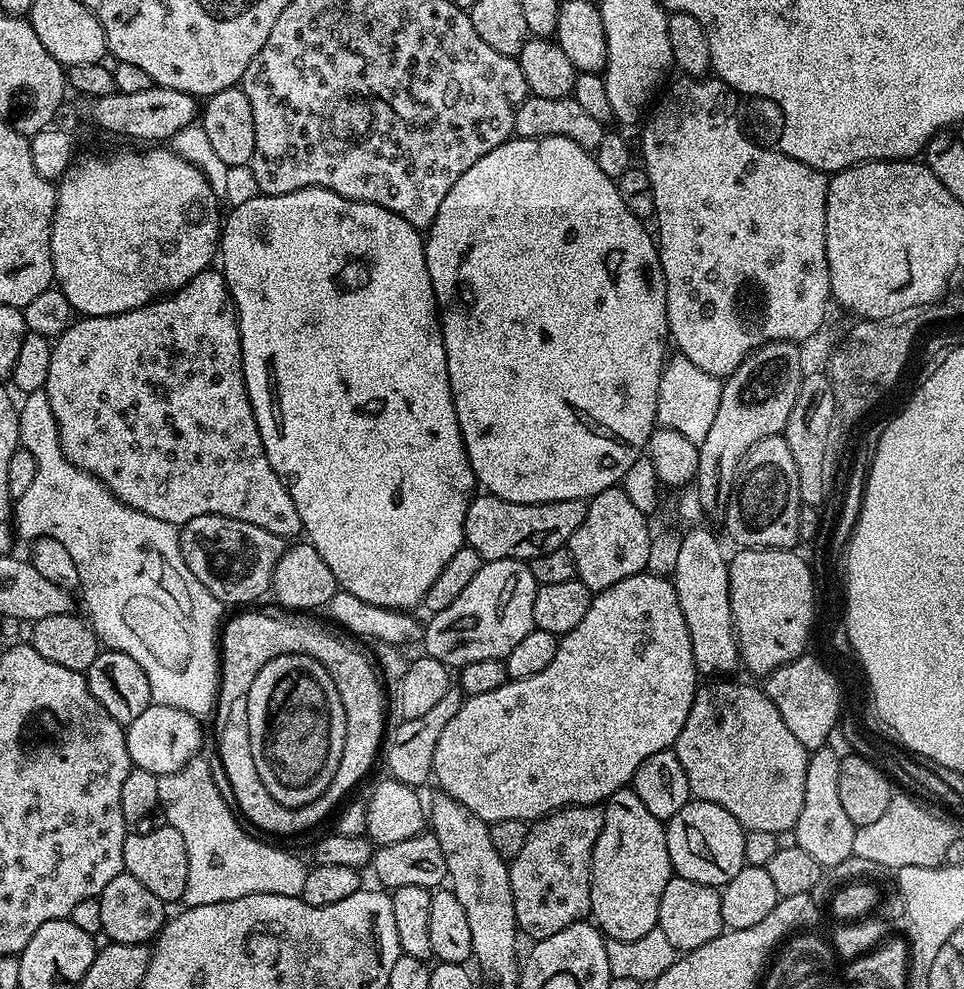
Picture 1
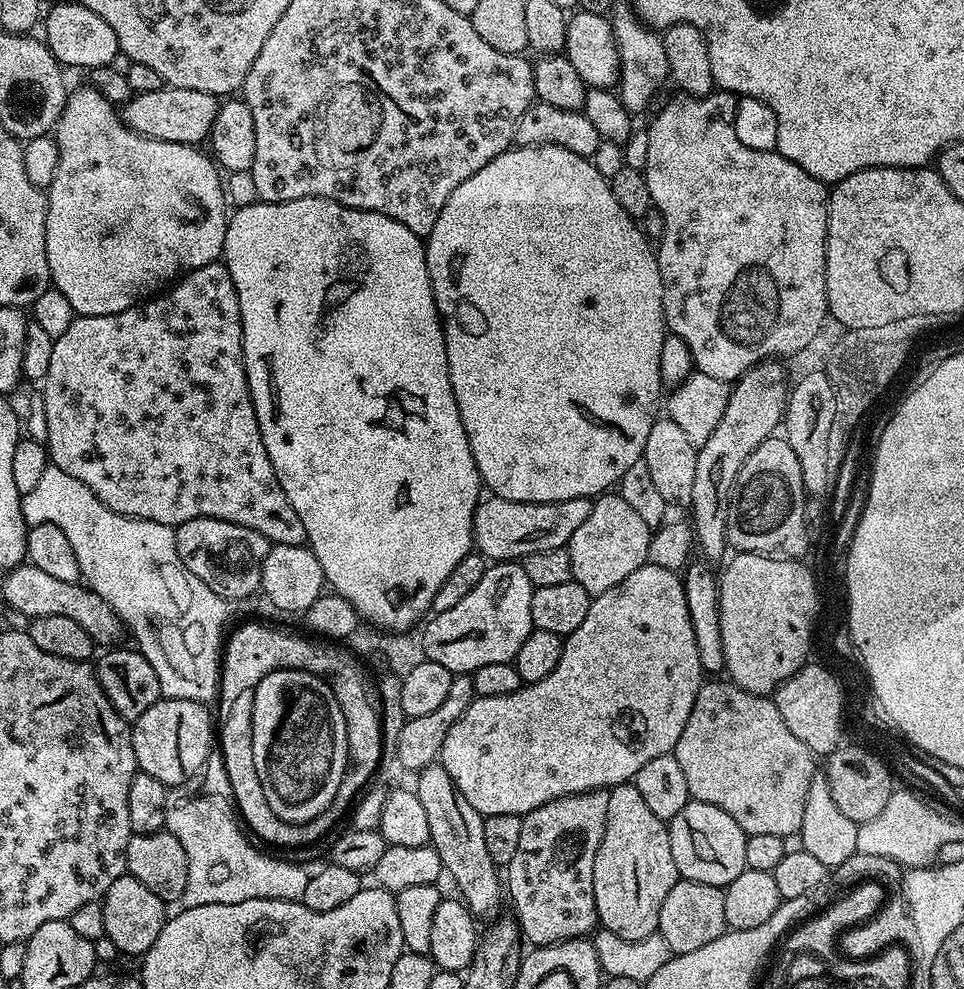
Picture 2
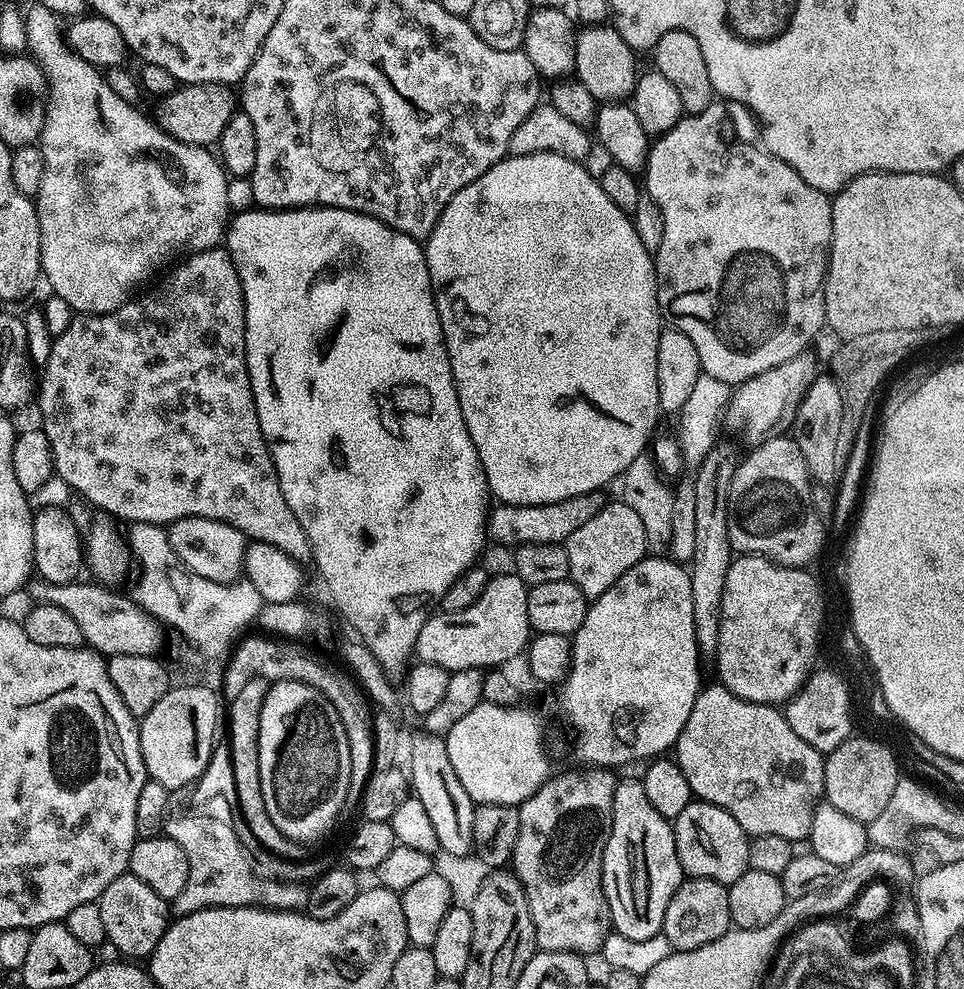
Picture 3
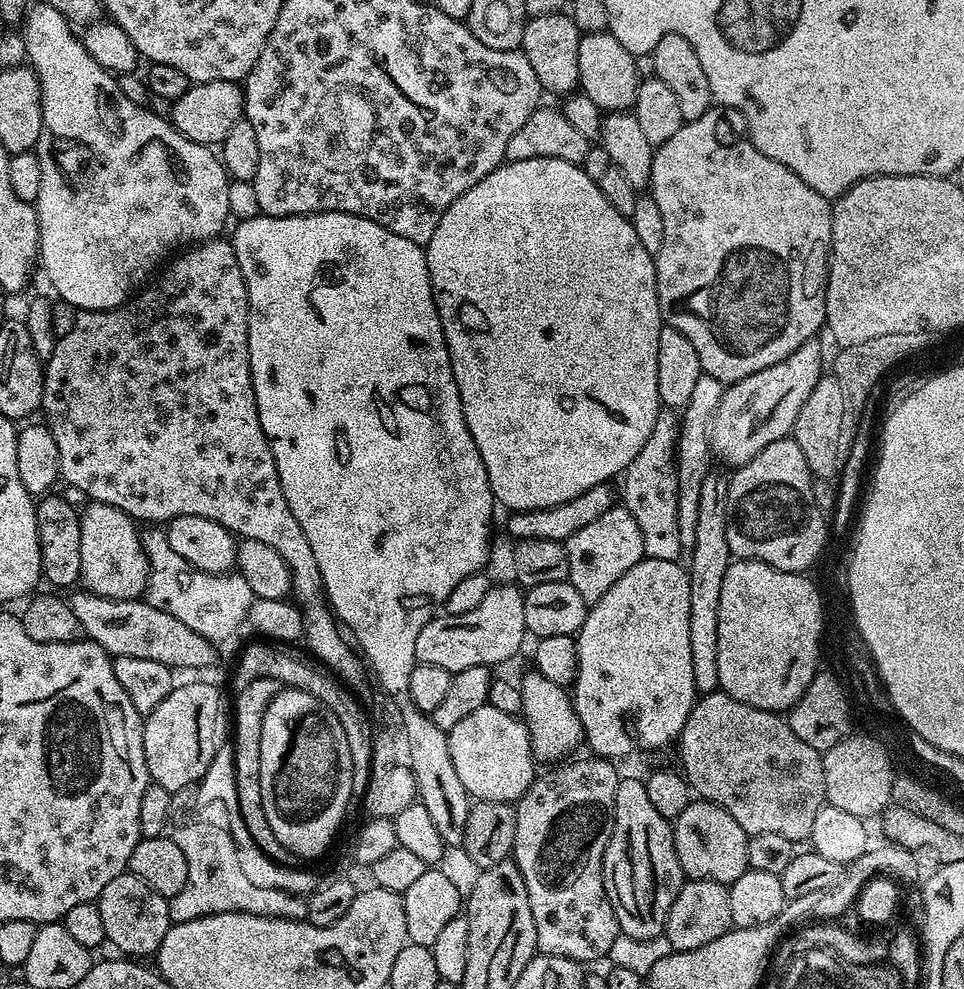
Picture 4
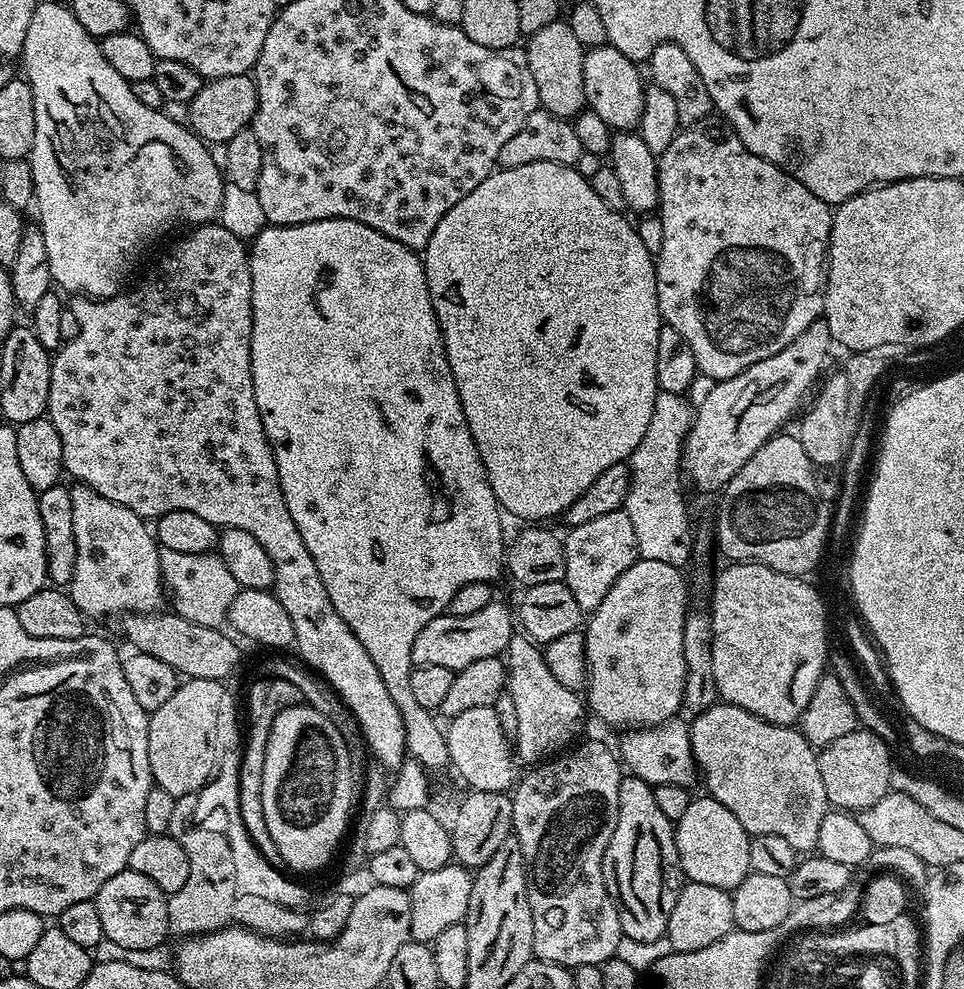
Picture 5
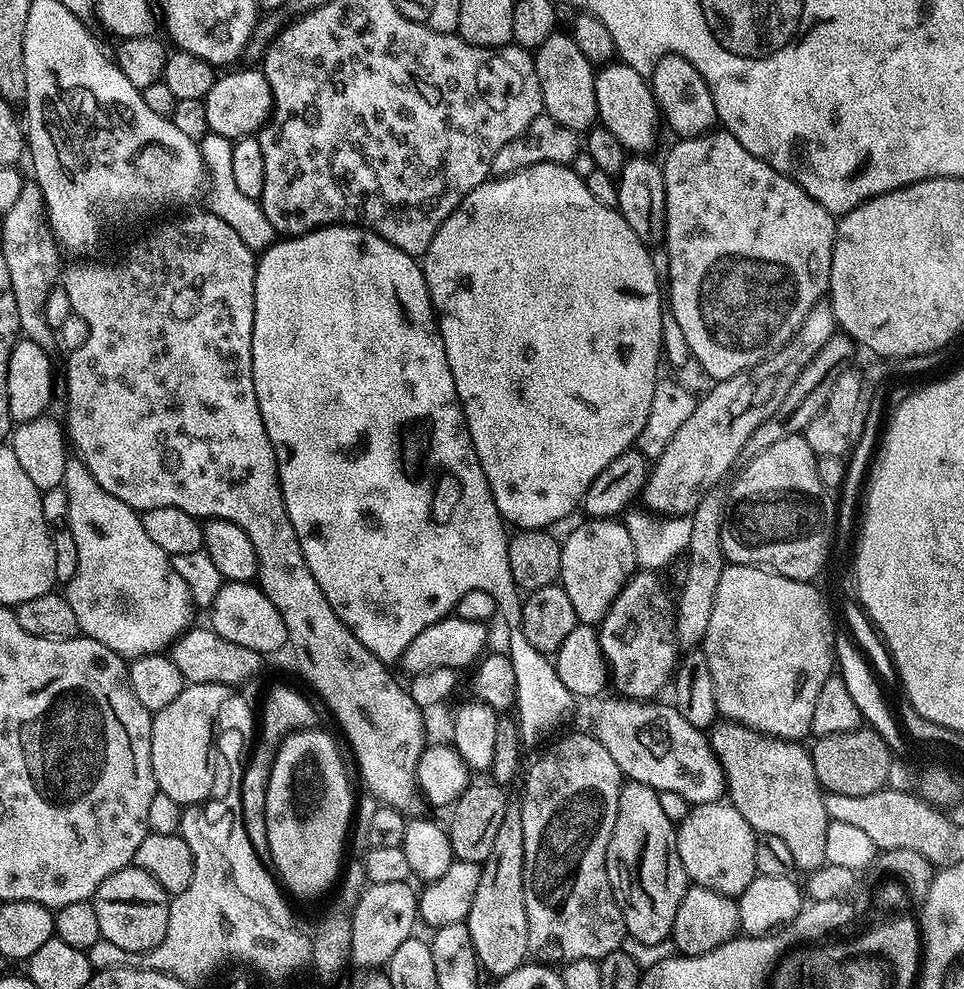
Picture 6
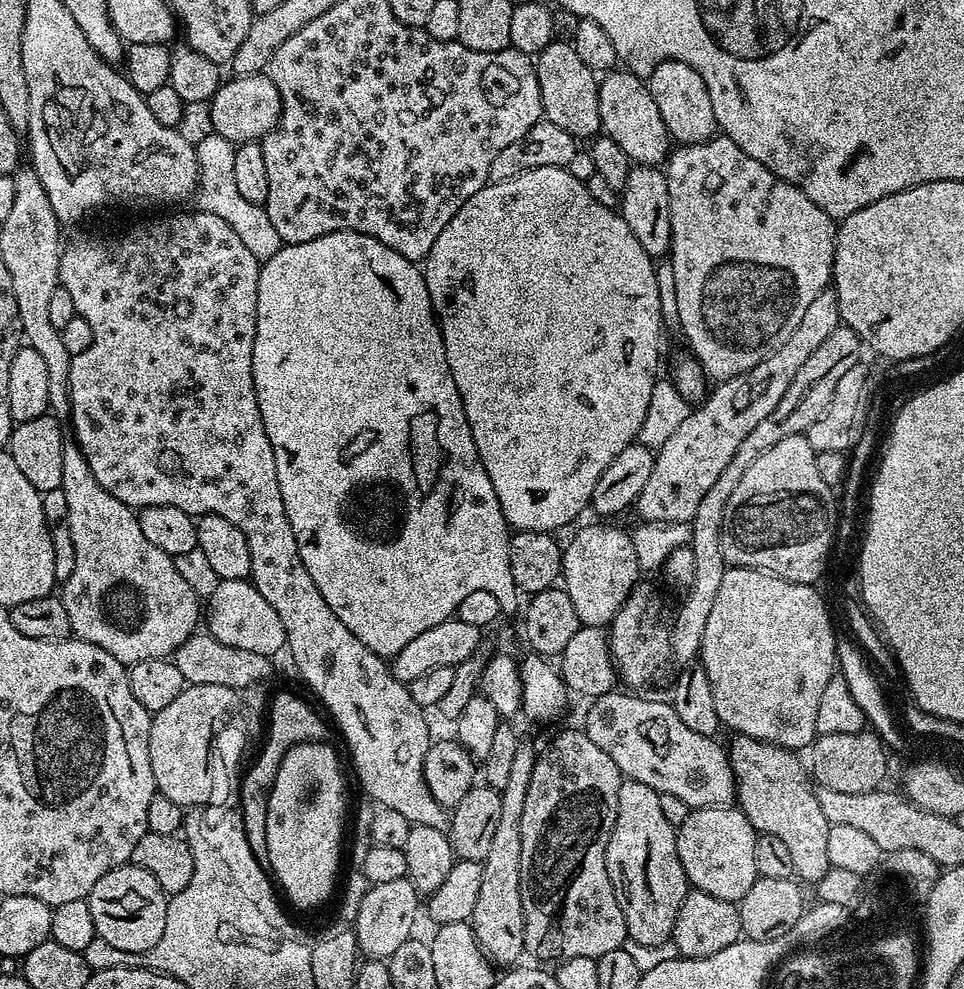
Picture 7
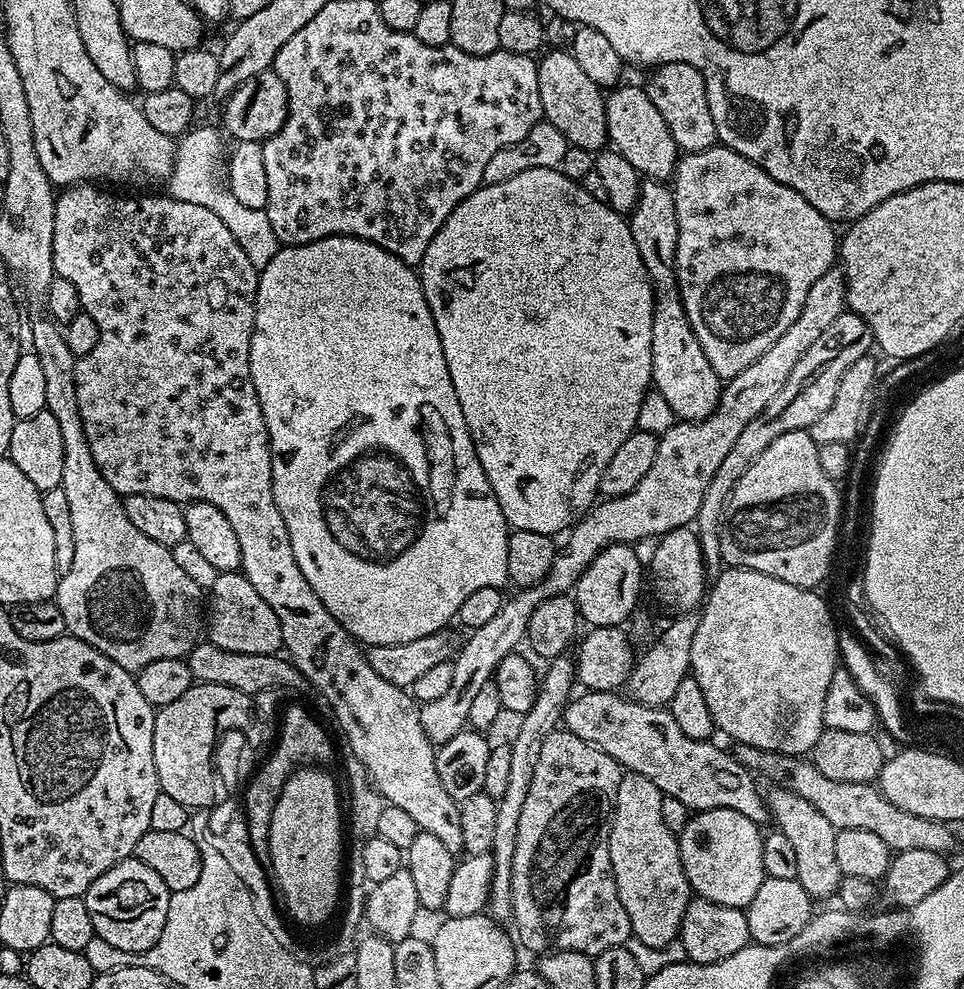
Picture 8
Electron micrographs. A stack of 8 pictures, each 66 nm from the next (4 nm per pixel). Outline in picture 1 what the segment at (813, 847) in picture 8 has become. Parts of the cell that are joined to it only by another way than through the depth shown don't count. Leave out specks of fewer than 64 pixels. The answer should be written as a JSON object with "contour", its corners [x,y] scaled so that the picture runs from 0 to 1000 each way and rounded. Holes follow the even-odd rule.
{"contour":[[[759,686],[748,687],[746,689],[748,692],[734,692],[731,696],[730,693],[723,695],[722,705],[716,714],[716,722],[712,722],[712,734],[707,734],[707,742],[703,742],[701,747],[699,759],[703,770],[707,770],[707,779],[712,779],[714,800],[723,809],[741,811],[749,815],[749,819],[756,821],[773,839],[795,839],[806,843],[821,842],[828,831],[828,823],[832,823],[832,811],[836,803],[836,775],[840,763],[839,757],[834,756],[832,750],[824,746],[824,742],[820,742],[815,730],[811,730],[811,722],[807,722],[807,714],[799,710],[796,699],[791,695],[783,696],[780,692],[762,692],[757,687]]]}

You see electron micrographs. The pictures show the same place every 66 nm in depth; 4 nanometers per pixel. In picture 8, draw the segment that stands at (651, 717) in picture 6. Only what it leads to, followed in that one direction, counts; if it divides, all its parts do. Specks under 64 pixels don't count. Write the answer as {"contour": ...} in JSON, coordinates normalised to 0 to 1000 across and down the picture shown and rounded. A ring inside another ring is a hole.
{"contour":[[[606,698],[589,709],[583,732],[588,739],[600,742],[600,746],[633,762],[633,766],[642,770],[644,778],[674,787],[685,801],[695,807],[703,807],[703,811],[716,819],[766,819],[766,823],[774,823],[774,827],[786,834],[798,828],[794,806],[790,801],[788,805],[780,791],[781,782],[771,777],[758,759],[750,760],[743,750],[712,746],[696,720],[689,716],[671,716],[655,706],[646,708],[639,700]]]}

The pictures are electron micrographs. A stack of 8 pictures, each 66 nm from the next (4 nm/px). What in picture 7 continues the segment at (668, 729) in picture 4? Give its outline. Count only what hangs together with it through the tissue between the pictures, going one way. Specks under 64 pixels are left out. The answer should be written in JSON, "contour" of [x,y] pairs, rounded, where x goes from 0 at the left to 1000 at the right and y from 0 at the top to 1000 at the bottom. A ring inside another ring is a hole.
{"contour":[[[669,588],[661,589],[660,594],[657,595],[656,600],[654,600],[651,604],[649,605],[646,613],[643,614],[643,616],[641,617],[638,628],[637,628],[637,636],[639,635],[639,643],[637,643],[637,641],[631,643],[631,657],[635,661],[635,669],[639,673],[642,687],[646,689],[646,691],[648,688],[648,690],[652,692],[652,694],[650,693],[650,695],[656,698],[667,697],[667,696],[664,696],[667,694],[667,692],[674,691],[675,688],[678,687],[679,684],[684,681],[685,674],[687,674],[688,671],[691,669],[694,670],[695,664],[697,662],[697,641],[696,641],[694,632],[691,630],[691,623],[689,627],[689,611],[687,608],[685,608],[685,603],[683,600],[680,600],[679,593],[676,590],[668,590],[668,589]]]}

